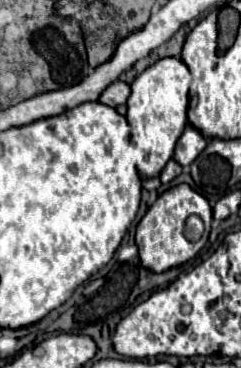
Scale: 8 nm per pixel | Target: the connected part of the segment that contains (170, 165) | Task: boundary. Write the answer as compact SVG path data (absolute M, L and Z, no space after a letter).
M170 159L170 161L166 163L166 167L162 169L162 173L160 173L160 181L166 185L166 183L168 183L168 181L172 181L180 171L182 171L182 167L180 167L174 159Z

